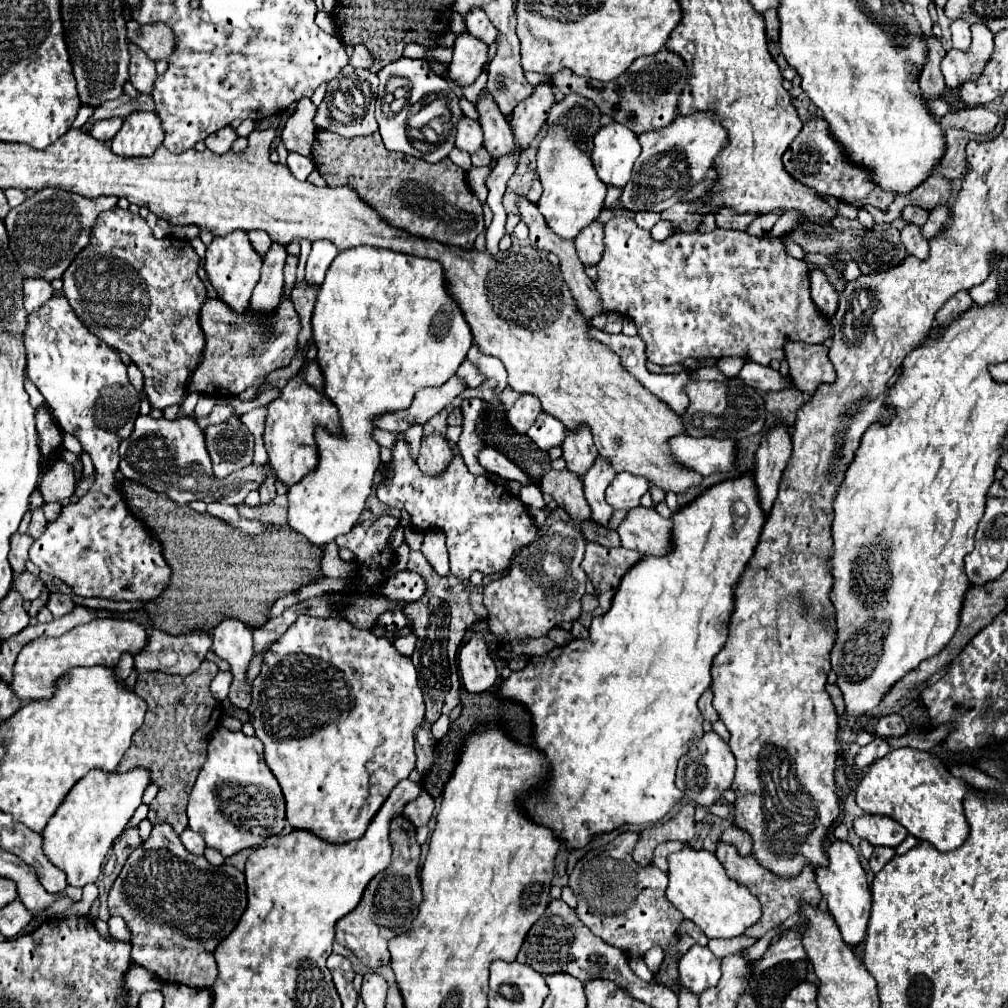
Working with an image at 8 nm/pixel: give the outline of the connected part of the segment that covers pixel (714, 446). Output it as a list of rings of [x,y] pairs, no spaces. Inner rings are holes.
[[[677,434],[667,442],[671,456],[687,470],[695,470],[701,476],[713,472],[727,472],[733,466],[733,440],[717,440],[711,436],[693,438],[687,434]]]

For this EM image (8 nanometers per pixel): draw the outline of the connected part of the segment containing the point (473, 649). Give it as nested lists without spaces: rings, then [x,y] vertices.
[[[473,632],[473,636],[463,644],[461,674],[463,686],[469,692],[485,692],[495,684],[497,668],[493,658],[489,656],[489,648],[481,632]]]

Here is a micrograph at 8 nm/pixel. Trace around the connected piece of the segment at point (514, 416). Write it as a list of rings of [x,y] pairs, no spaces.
[[[521,394],[519,400],[513,404],[513,408],[509,410],[507,420],[509,420],[509,424],[517,432],[525,434],[529,430],[529,426],[535,422],[535,418],[537,418],[539,412],[541,412],[539,398],[533,396],[533,394]]]

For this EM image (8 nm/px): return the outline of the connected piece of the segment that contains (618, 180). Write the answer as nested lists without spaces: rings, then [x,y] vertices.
[[[613,122],[611,126],[603,126],[593,138],[591,160],[597,176],[605,184],[623,190],[631,178],[639,152],[641,146],[637,142],[637,134],[629,132],[627,126]]]

